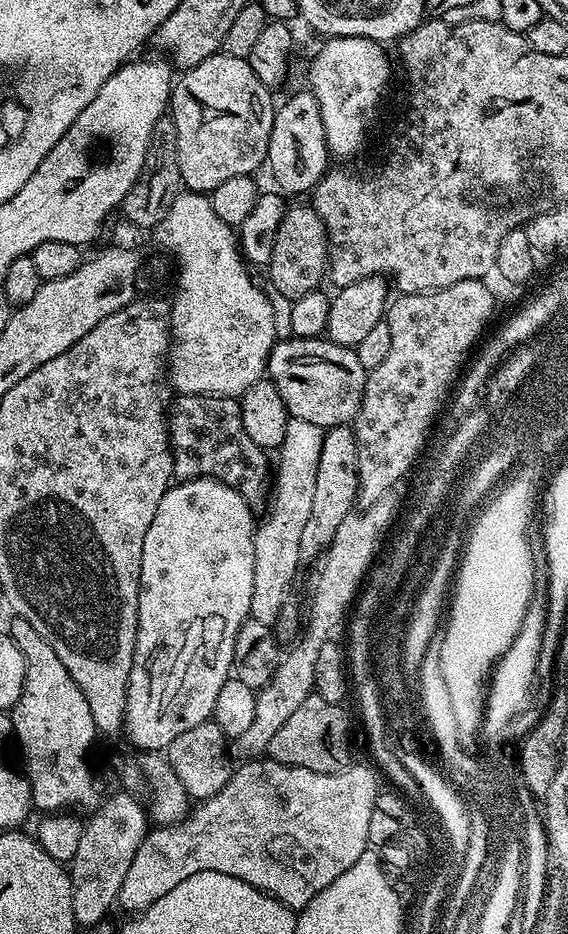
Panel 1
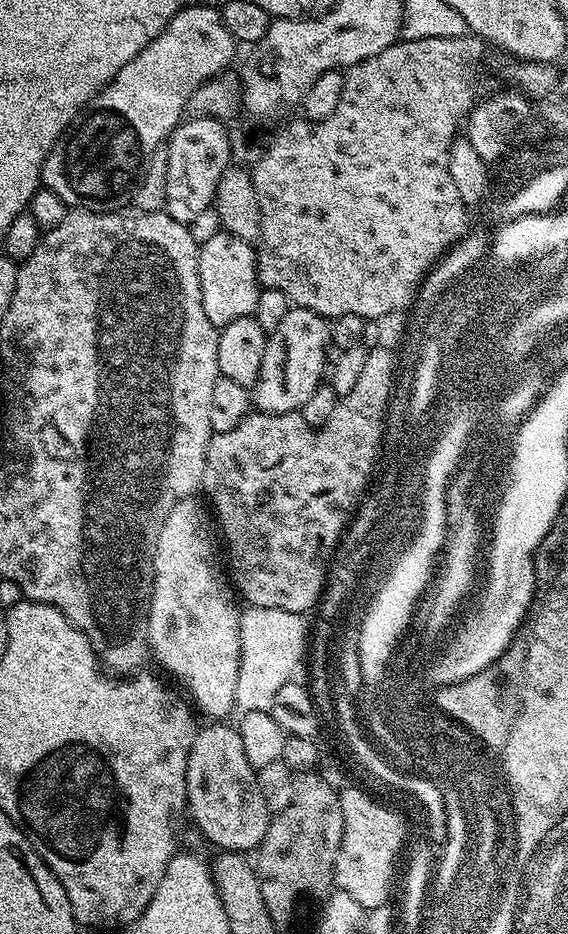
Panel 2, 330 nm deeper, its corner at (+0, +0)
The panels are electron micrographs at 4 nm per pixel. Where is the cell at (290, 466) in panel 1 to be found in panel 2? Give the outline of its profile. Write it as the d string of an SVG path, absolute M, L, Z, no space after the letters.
M245 607L240 613L240 669L236 705L241 713L269 711L274 694L297 674L296 667L306 656L304 620L299 612L277 608Z

